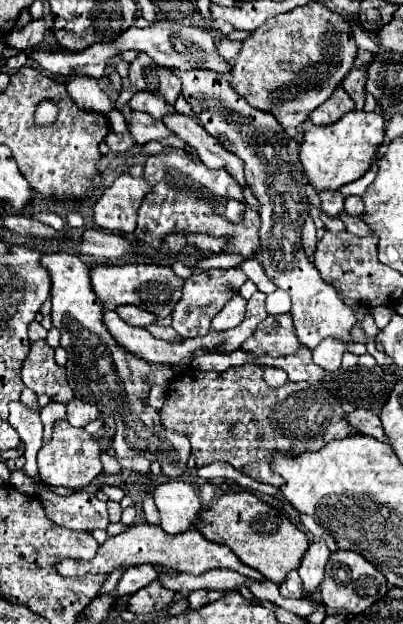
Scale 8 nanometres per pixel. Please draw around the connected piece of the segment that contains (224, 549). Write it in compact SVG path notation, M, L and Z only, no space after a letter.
M148 522L144 524L134 524L130 526L130 530L126 530L124 534L118 536L110 536L96 552L96 556L92 560L60 560L56 564L56 570L62 576L86 576L86 574L110 574L116 568L128 568L128 566L136 566L136 564L152 564L156 568L166 568L166 570L174 570L174 572L188 572L194 576L200 576L208 570L214 568L226 568L226 570L234 570L246 578L252 578L256 582L266 582L266 578L252 570L250 566L244 566L236 554L232 550L228 550L228 546L224 544L216 544L206 540L196 528L186 530L184 534L164 534L164 530L160 526L152 526Z

